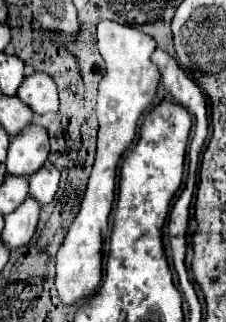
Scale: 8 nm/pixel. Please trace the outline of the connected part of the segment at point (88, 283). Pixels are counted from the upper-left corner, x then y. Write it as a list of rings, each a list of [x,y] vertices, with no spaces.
[[[100,21],[98,23],[98,49],[102,59],[106,61],[106,73],[100,81],[98,89],[98,103],[96,103],[96,115],[98,115],[98,151],[96,161],[92,167],[92,175],[88,179],[88,187],[82,199],[82,207],[78,217],[68,229],[68,235],[64,243],[58,249],[56,255],[56,289],[60,295],[60,301],[64,305],[74,305],[80,301],[86,301],[92,297],[100,285],[102,279],[102,229],[108,227],[108,215],[112,211],[114,203],[114,191],[116,191],[116,167],[122,157],[122,153],[128,149],[128,145],[136,137],[138,119],[152,103],[160,73],[158,67],[150,61],[156,43],[150,35],[114,23],[114,21]]]

